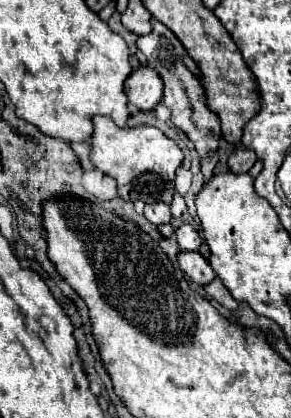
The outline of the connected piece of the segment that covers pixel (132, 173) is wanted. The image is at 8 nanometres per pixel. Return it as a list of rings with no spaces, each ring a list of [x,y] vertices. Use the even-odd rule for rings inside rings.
[[[94,117],[92,121],[94,133],[90,161],[96,169],[100,169],[104,175],[112,177],[118,183],[118,195],[124,201],[170,203],[174,193],[174,171],[180,167],[184,159],[180,147],[152,125],[120,129],[108,117]]]

